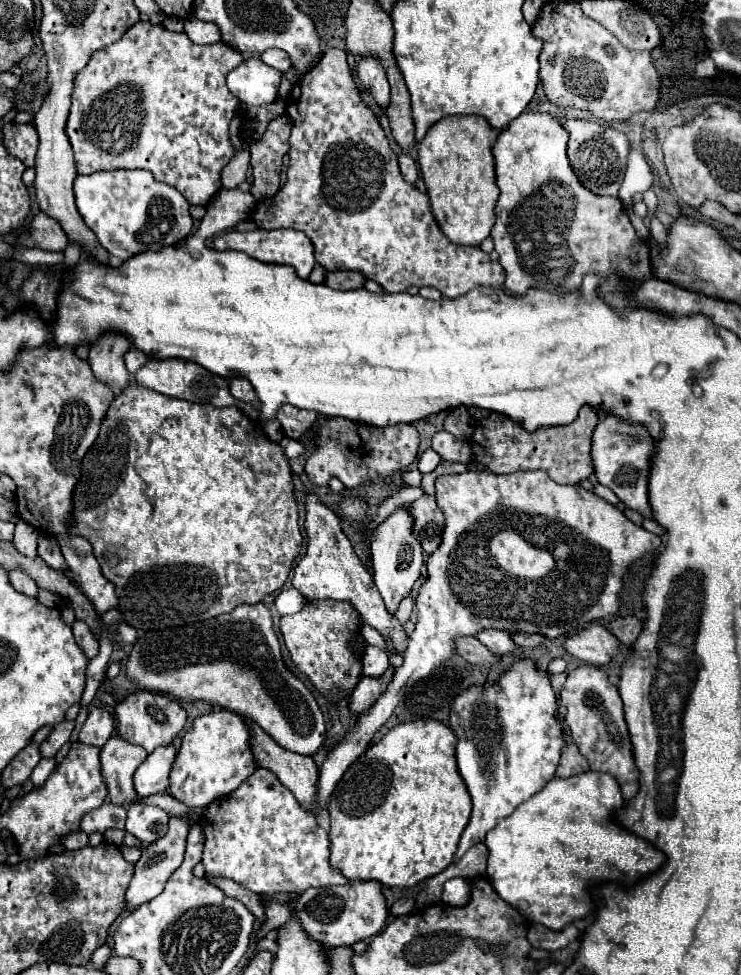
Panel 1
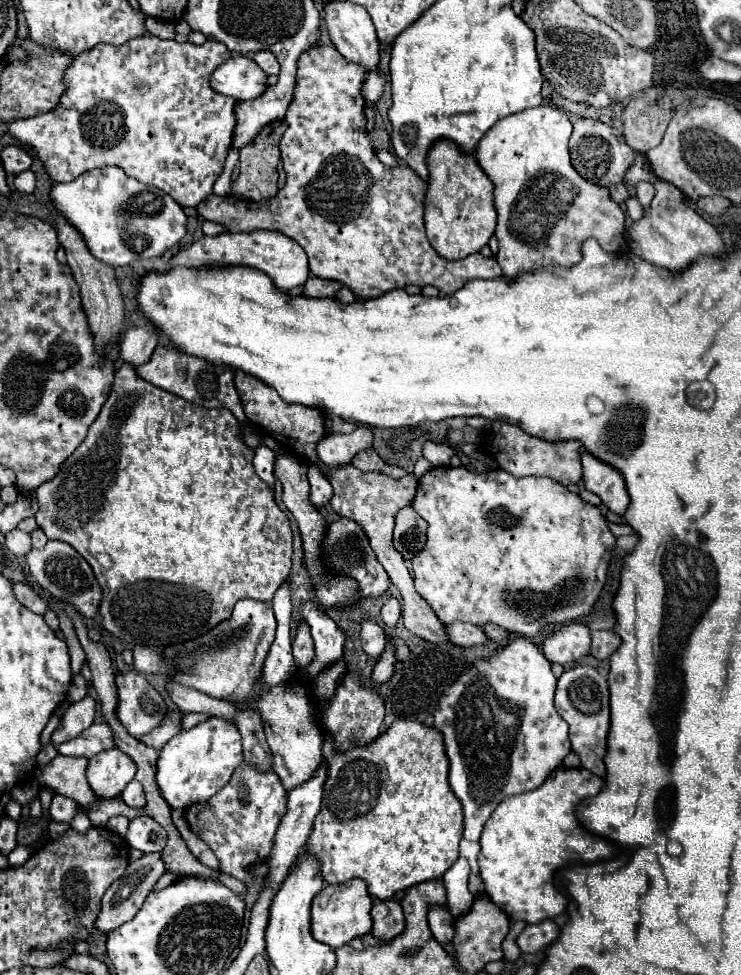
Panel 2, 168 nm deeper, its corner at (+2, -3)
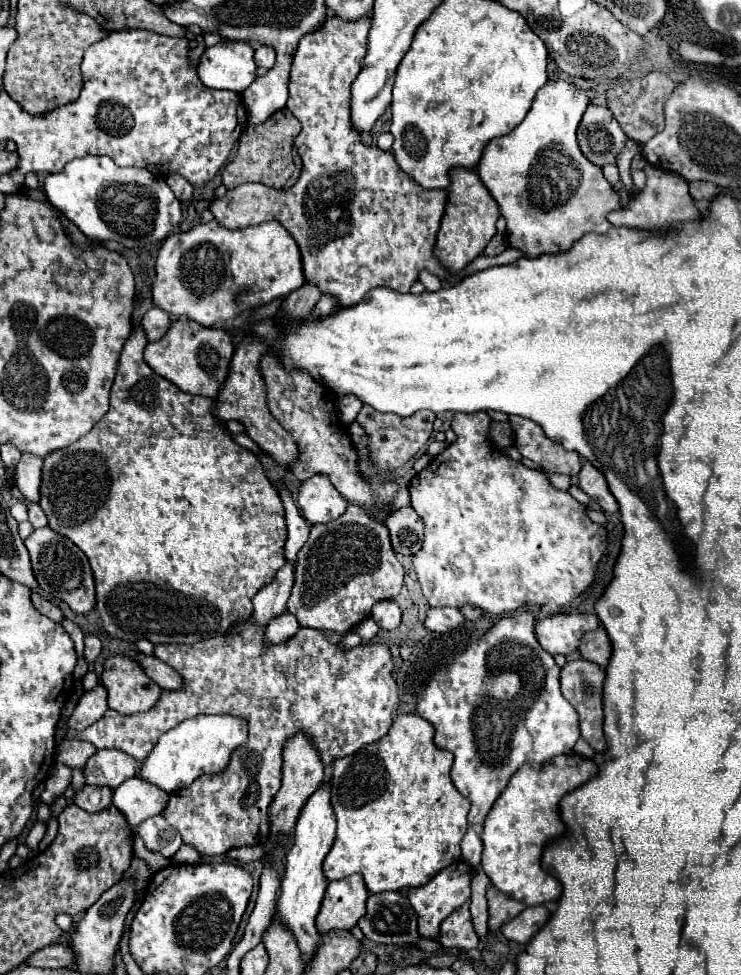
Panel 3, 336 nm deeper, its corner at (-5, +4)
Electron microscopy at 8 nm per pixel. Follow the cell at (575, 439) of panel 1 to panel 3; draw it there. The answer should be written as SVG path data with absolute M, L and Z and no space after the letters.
M509 416L509 422L515 430L515 448L523 458L533 460L549 474L579 474L581 456L577 452L565 450L561 444L549 440L533 420Z

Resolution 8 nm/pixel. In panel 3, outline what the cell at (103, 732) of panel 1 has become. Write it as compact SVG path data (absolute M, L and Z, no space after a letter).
M245 624L227 636L199 640L189 646L159 644L155 646L153 656L175 668L187 680L187 688L183 688L183 692L163 692L159 704L155 704L151 712L139 716L123 716L115 710L107 710L105 716L91 728L83 732L67 730L63 740L85 740L99 750L117 748L141 762L165 732L187 718L195 718L199 714L237 714L247 718L249 740L243 748L237 748L235 756L231 756L231 768L219 776L201 776L195 784L183 788L183 792L171 794L171 800L163 812L163 818L179 830L183 842L197 848L203 856L225 854L239 846L259 846L269 838L269 806L281 786L281 750L291 734L299 730L307 732L315 740L319 752L323 752L323 764L329 766L331 760L357 752L361 746L383 738L397 716L397 684L391 676L393 662L389 646L385 644L367 642L353 650L339 650L335 644L327 642L319 630L301 628L287 642L265 650L263 630Z

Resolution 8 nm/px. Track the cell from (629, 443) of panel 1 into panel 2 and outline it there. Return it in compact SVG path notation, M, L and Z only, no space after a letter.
M582 453L582 481L584 487L598 495L612 513L624 515L630 501L624 489L624 479L616 469L600 463L592 455Z

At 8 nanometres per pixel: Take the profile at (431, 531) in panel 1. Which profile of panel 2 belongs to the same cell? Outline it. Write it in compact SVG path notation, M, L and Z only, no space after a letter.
M408 505L396 515L394 527L394 547L402 553L404 559L412 559L422 551L426 541L426 523L424 519Z

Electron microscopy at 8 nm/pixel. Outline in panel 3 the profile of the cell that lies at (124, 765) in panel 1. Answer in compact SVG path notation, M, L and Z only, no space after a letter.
M113 748L113 750L99 750L95 756L91 756L83 774L87 784L117 788L125 780L133 778L139 766L141 764L133 756Z

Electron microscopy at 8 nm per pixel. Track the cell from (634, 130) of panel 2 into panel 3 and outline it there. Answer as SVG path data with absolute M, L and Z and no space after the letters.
M649 72L641 78L635 78L629 82L619 80L619 84L613 84L613 88L607 90L607 102L609 102L609 110L621 124L623 132L631 140L645 144L647 140L651 140L657 132L661 132L665 128L663 106L673 90L675 90L675 82L665 72Z

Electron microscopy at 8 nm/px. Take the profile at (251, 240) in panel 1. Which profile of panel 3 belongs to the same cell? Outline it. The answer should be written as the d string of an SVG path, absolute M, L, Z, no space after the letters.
M213 220L189 232L173 232L159 250L155 270L153 302L175 316L187 314L203 326L233 320L243 310L287 296L305 284L299 246L279 222L227 230Z

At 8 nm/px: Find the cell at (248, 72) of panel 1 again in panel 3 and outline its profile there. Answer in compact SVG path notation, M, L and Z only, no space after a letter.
M247 42L215 44L199 60L199 78L215 90L243 92L257 78L255 50Z

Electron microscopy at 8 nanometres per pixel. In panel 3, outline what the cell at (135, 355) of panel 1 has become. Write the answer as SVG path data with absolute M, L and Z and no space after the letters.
M151 308L143 320L141 320L141 328L147 336L147 342L157 342L165 336L165 332L171 326L171 316L167 312L163 312L161 308Z

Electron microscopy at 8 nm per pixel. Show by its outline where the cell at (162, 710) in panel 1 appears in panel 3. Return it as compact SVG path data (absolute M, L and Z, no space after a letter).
M111 656L105 660L103 686L109 694L109 708L125 716L149 712L163 694L145 670L127 656Z

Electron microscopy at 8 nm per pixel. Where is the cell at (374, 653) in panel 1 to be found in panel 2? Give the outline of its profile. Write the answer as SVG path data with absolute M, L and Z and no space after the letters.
M364 619L362 631L360 631L360 641L362 641L362 649L370 657L378 657L388 643L388 635L384 633L384 627L380 623L376 623L374 619Z

